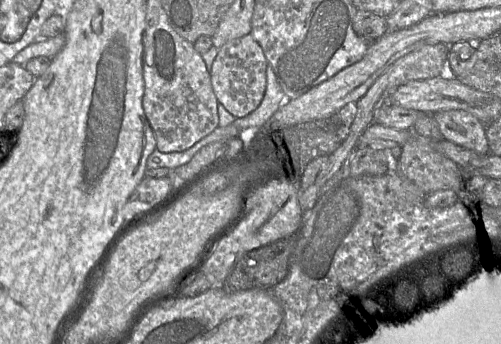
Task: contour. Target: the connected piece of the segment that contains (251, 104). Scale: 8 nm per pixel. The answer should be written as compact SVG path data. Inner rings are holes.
M252 34L225 43L210 68L210 78L217 100L236 118L254 111L261 103L266 89L267 59Z

